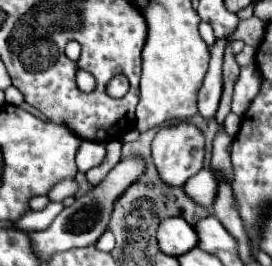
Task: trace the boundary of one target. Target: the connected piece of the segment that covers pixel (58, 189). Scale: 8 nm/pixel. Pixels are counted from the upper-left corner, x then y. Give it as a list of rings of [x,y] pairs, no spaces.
[[[68,178],[68,180],[62,180],[58,182],[52,192],[48,192],[48,198],[50,200],[56,200],[56,202],[62,202],[66,196],[74,196],[78,192],[78,182],[74,178]]]

